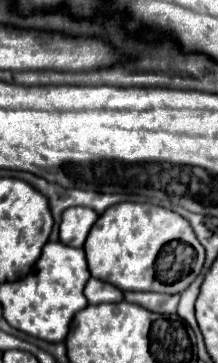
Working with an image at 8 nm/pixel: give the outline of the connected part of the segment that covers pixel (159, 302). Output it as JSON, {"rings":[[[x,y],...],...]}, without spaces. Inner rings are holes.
{"rings":[[[124,292],[124,300],[138,304],[150,312],[158,314],[174,314],[178,306],[178,294],[156,294],[156,292]]]}

